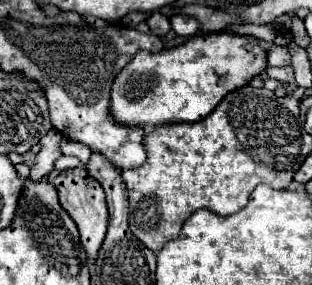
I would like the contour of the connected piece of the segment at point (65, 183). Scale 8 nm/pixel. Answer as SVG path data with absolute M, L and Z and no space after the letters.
M84 167L66 169L66 171L52 169L48 173L48 181L56 187L58 197L60 197L60 205L64 207L64 211L68 211L68 215L78 225L80 239L82 239L82 245L88 253L88 259L96 259L96 253L98 253L98 249L104 241L106 225L108 225L108 209L106 209L106 199L104 199L102 185L96 179L92 179Z

